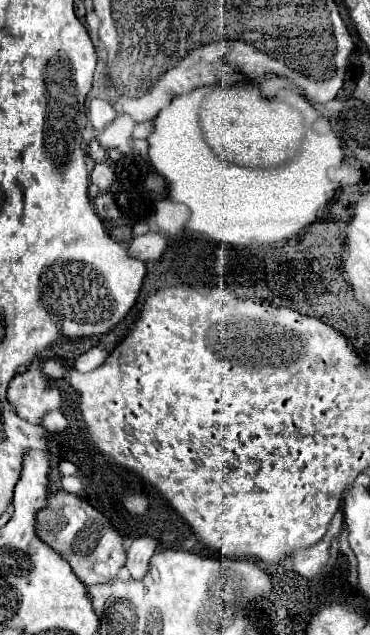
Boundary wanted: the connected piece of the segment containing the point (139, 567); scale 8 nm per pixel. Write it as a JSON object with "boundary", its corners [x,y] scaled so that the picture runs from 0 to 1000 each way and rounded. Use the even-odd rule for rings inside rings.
{"boundary":[[[397,843],[370,846],[354,855],[354,861],[343,868],[343,896],[359,912],[381,912],[381,906],[392,906],[392,896],[403,890],[408,874],[419,871],[419,865],[424,865],[424,852]]]}

